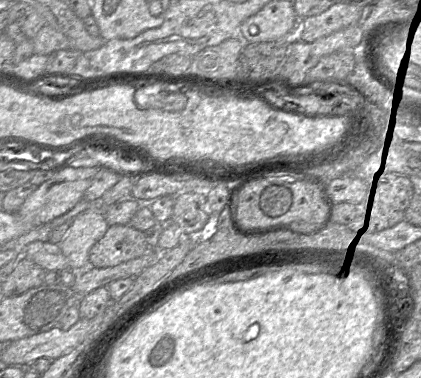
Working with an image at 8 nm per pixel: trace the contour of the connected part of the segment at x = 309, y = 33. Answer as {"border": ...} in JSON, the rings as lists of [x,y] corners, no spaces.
{"border":[[[335,2],[318,15],[300,19],[295,28],[293,39],[311,43],[351,24],[357,24],[362,15],[362,8]]]}

